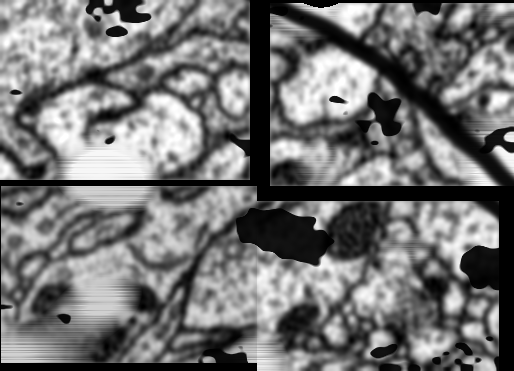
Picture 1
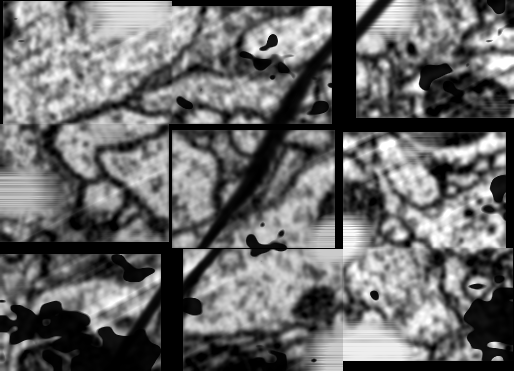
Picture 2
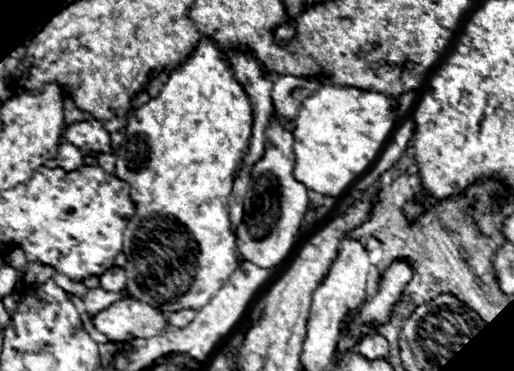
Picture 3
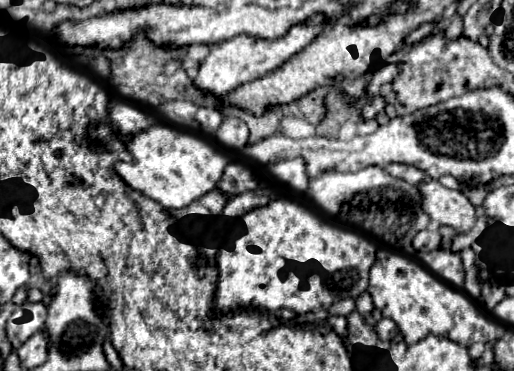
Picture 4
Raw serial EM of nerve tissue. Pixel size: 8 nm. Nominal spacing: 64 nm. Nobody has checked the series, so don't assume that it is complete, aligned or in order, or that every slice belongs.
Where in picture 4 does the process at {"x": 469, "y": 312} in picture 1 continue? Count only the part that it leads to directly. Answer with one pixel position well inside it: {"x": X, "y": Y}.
{"x": 512, "y": 312}

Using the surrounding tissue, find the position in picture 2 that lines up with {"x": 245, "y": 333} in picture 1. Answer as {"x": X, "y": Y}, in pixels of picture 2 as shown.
{"x": 241, "y": 343}

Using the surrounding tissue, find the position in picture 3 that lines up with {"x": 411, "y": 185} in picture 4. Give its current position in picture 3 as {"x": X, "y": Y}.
{"x": 161, "y": 317}

